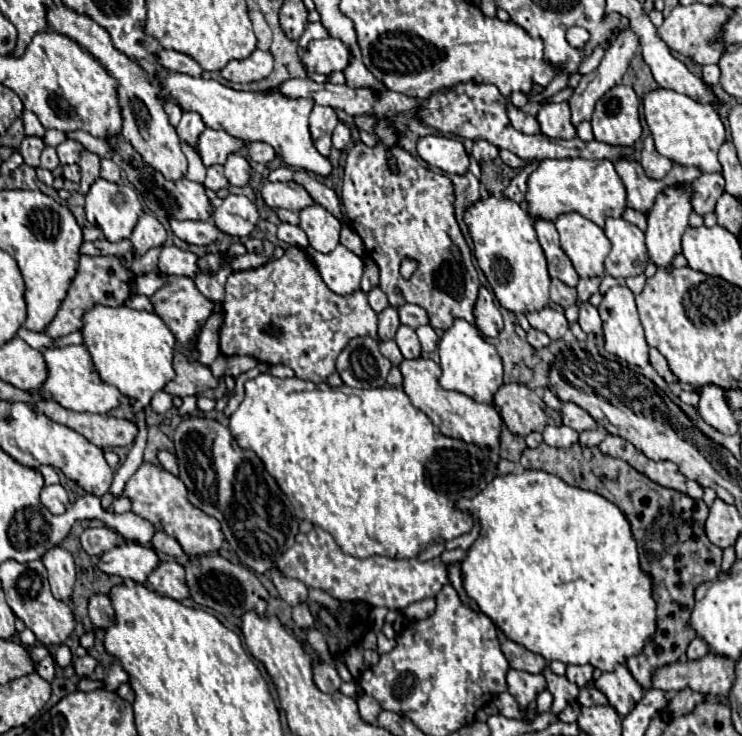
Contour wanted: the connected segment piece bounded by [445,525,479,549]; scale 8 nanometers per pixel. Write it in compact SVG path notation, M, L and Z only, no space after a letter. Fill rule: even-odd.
M475 525L475 527L471 529L471 533L465 533L463 537L457 537L455 541L447 541L447 543L445 543L445 549L455 549L455 547L469 549L469 547L473 545L473 541L477 539L477 535L479 535L479 527Z

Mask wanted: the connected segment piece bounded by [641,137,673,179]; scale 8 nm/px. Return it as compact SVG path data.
M647 137L645 143L643 143L643 149L641 149L641 167L643 167L645 175L651 177L651 179L663 179L669 173L671 165L673 163L667 157L657 153L653 139Z

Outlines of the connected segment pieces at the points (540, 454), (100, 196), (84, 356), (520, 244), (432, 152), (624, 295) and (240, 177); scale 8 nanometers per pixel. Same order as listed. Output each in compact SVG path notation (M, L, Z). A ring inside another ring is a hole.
M541 443L537 449L525 449L519 465L523 469L541 469L553 473L567 485L599 493L607 501L615 503L629 519L631 535L635 537L639 549L641 569L653 579L651 595L657 603L657 629L655 637L647 643L647 649L643 649L639 657L627 657L625 665L643 691L651 689L651 673L655 673L659 665L675 663L685 653L689 641L695 639L695 633L687 625L695 603L695 587L703 581L713 581L721 571L721 549L707 539L703 529L709 507L701 499L691 499L683 493L653 483L625 461L603 455L597 447L581 447L579 443L567 449L555 449Z
M97 179L85 197L85 213L87 213L89 223L99 227L107 241L117 243L117 241L129 239L129 235L131 235L131 231L141 215L141 201L129 185L109 183L105 179Z
M71 345L61 349L47 349L43 353L43 359L47 363L47 379L41 387L41 393L51 393L51 397L65 409L71 411L89 411L89 413L101 413L115 409L121 401L119 389L101 383L101 379L91 371L91 357L83 345Z
M489 195L465 211L465 221L473 237L477 263L501 307L513 313L529 313L547 307L551 277L547 273L545 253L537 241L531 217L519 207L519 203Z
M427 135L417 141L417 151L423 161L439 167L445 173L465 175L469 169L469 155L459 139L445 135Z
M615 285L615 287L611 287L603 295L603 301L599 305L599 315L603 319L605 349L609 353L621 357L623 361L631 363L631 365L647 367L649 365L649 345L647 345L645 335L643 335L643 327L641 327L641 321L639 321L639 315L637 315L635 297L633 297L631 289L627 285Z
M233 153L233 155L229 155L229 159L225 163L225 177L235 187L247 187L249 179L251 179L251 165L247 163L245 157L241 157L239 153Z

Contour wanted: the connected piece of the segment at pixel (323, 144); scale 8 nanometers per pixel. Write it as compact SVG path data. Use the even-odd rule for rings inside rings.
M315 105L309 117L309 125L315 125L315 147L321 155L329 155L331 151L331 133L337 127L339 119L331 107Z

